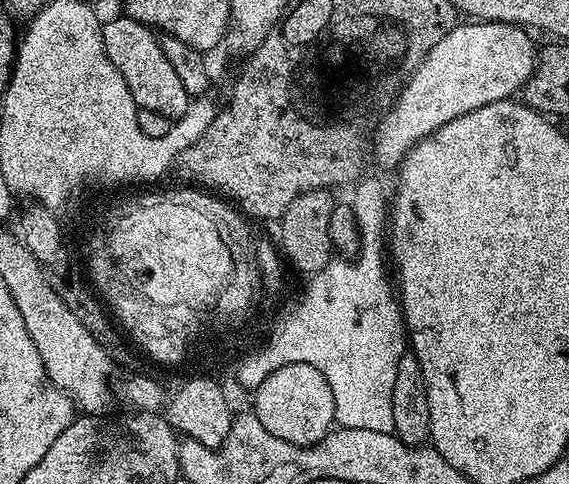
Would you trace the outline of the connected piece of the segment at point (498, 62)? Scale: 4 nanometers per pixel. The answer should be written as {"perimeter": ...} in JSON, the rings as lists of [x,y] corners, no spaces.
{"perimeter":[[[495,20],[457,23],[442,38],[442,42],[438,42],[438,46],[434,46],[430,54],[426,54],[424,61],[414,69],[396,95],[392,107],[375,123],[374,160],[395,169],[417,142],[446,126],[446,122],[454,122],[454,118],[470,114],[470,110],[475,108],[490,106],[490,102],[515,97],[536,69],[538,47],[528,36],[531,36],[529,29],[518,24],[498,24]]]}

